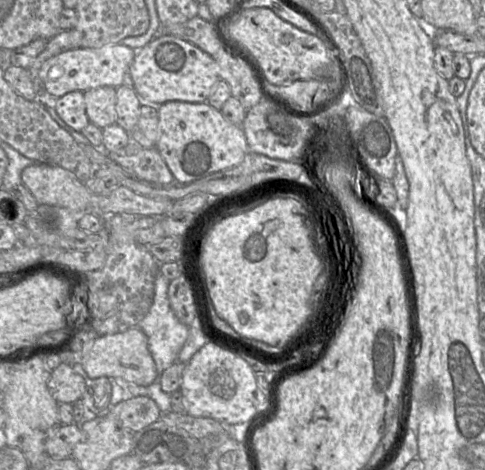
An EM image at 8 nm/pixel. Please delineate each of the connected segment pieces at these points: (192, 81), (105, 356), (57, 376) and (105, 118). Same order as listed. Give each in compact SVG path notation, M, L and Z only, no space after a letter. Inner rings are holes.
M174 35L153 37L137 50L129 72L141 100L163 104L167 101L207 102L220 79L215 60L195 44Z
M139 327L98 336L90 346L84 346L82 351L76 354L79 355L85 372L92 379L104 376L149 386L157 377L156 365L148 349L147 336Z
M62 362L51 372L47 385L51 395L59 404L72 404L81 400L86 388L83 378L75 373L71 366Z
M102 86L84 92L86 114L90 123L105 128L117 121L116 87Z

